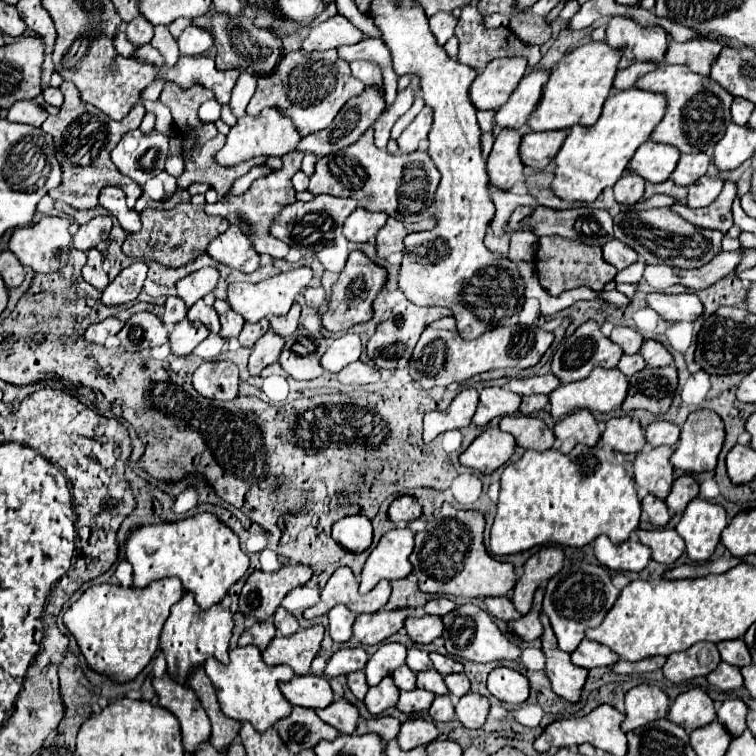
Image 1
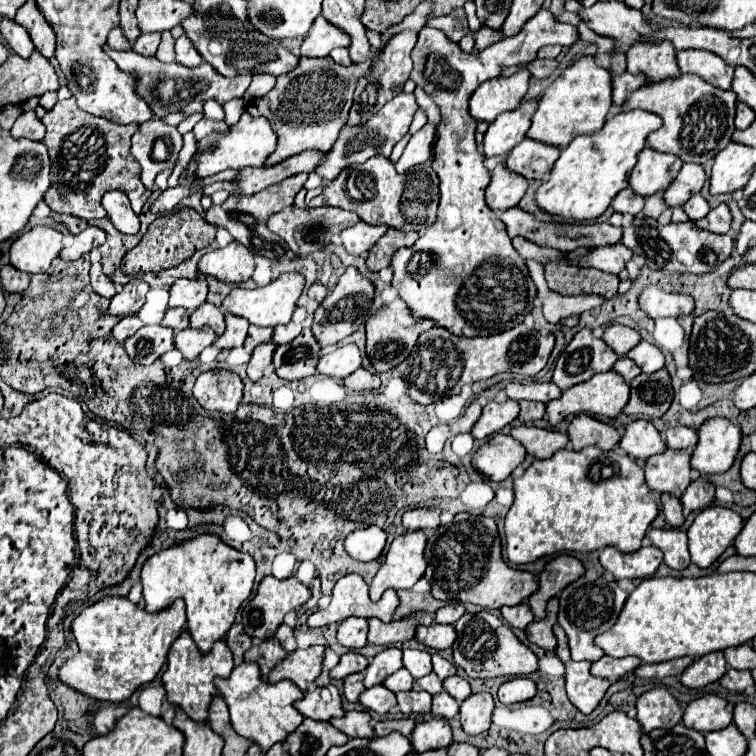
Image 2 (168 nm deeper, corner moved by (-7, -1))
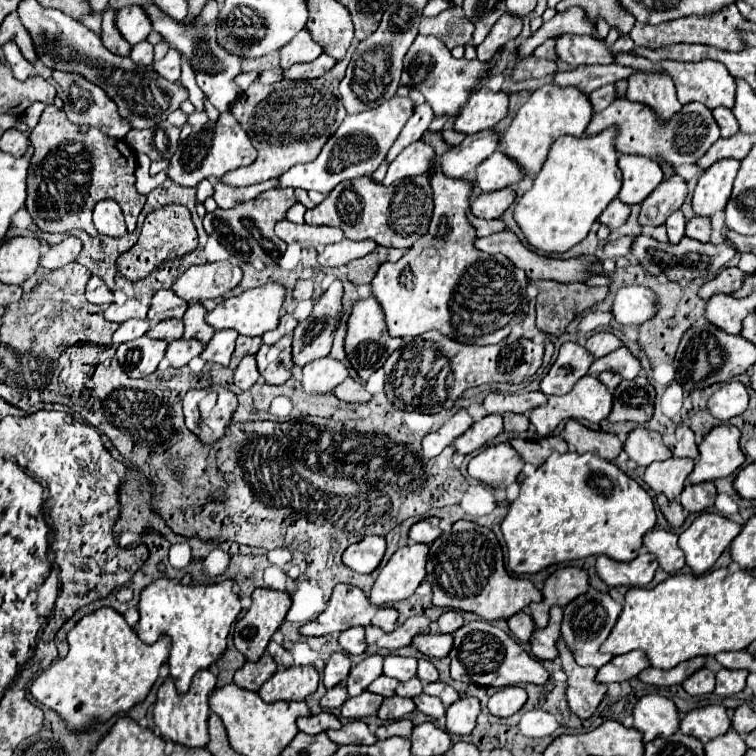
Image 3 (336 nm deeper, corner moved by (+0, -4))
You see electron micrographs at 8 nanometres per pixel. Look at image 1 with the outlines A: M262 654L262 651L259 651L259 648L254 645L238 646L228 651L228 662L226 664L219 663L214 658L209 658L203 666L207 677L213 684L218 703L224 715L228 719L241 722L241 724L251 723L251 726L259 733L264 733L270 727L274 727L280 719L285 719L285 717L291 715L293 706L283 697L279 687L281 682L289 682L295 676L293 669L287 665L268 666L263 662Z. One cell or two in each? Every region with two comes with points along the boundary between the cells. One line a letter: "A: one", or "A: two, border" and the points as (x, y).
A: one

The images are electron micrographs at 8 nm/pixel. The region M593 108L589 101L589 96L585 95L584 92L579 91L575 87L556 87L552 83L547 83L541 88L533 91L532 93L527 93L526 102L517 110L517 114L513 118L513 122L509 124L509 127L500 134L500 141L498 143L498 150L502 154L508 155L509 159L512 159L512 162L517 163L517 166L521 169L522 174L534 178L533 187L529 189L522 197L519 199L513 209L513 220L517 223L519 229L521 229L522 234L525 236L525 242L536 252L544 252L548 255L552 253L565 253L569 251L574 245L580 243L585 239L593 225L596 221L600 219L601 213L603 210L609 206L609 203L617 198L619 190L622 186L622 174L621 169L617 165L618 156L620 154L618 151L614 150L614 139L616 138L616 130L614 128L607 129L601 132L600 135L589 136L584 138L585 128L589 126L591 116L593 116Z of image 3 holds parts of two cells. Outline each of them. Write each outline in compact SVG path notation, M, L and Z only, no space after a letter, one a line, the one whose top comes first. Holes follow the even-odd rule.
M547 83L527 93L526 102L517 110L513 122L500 134L498 150L517 163L522 174L534 178L541 171L551 145L562 136L581 138L589 126L593 108L589 96L575 87L556 87Z
M614 128L601 132L600 135L584 138L562 136L557 139L547 154L545 162L542 163L541 171L534 177L533 187L519 199L513 209L513 220L517 223L525 242L536 252L565 253L574 245L585 239L596 221L600 219L603 210L609 203L617 198L622 186L621 169L617 165L618 151L614 150L614 139L616 130Z

